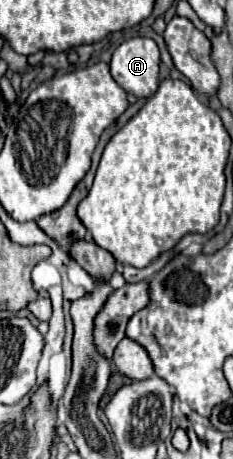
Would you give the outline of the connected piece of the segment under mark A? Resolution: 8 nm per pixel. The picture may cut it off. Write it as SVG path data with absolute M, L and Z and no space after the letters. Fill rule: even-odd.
M149 37L121 43L109 65L113 79L135 97L151 97L159 87L159 47Z

